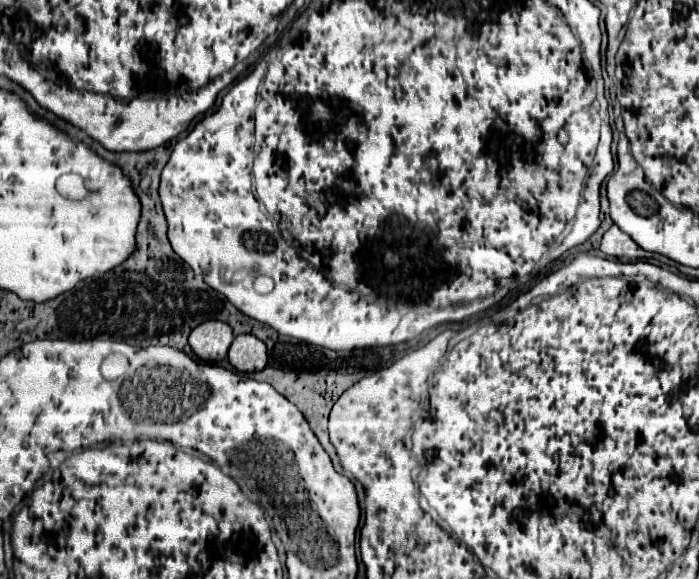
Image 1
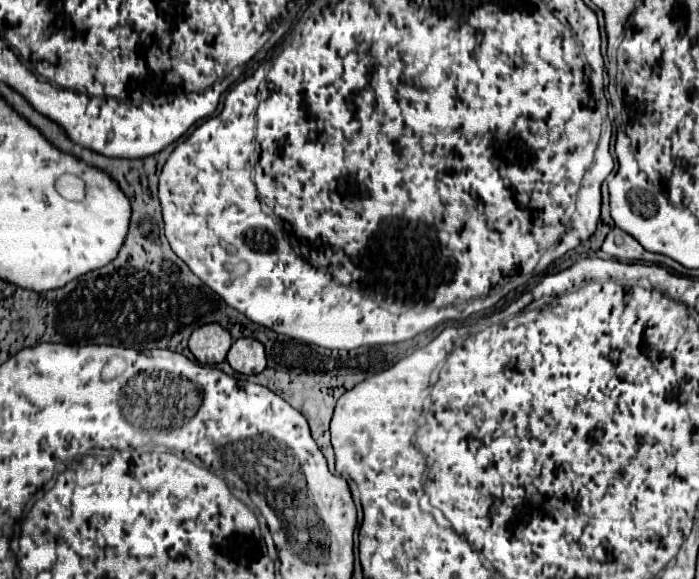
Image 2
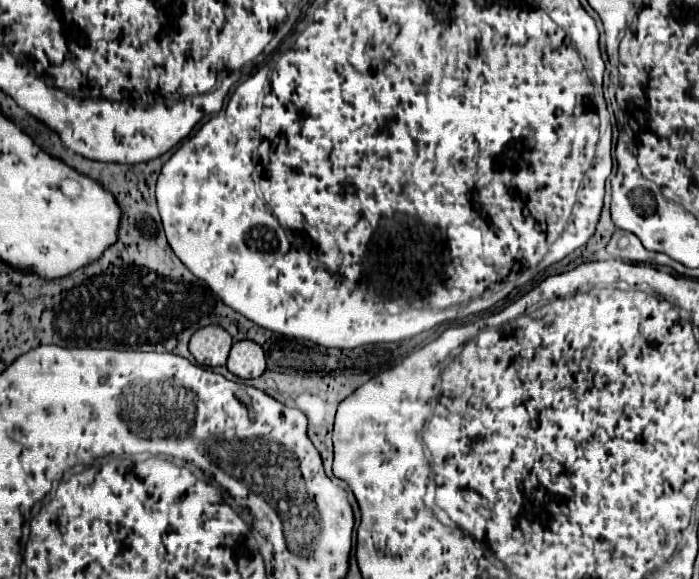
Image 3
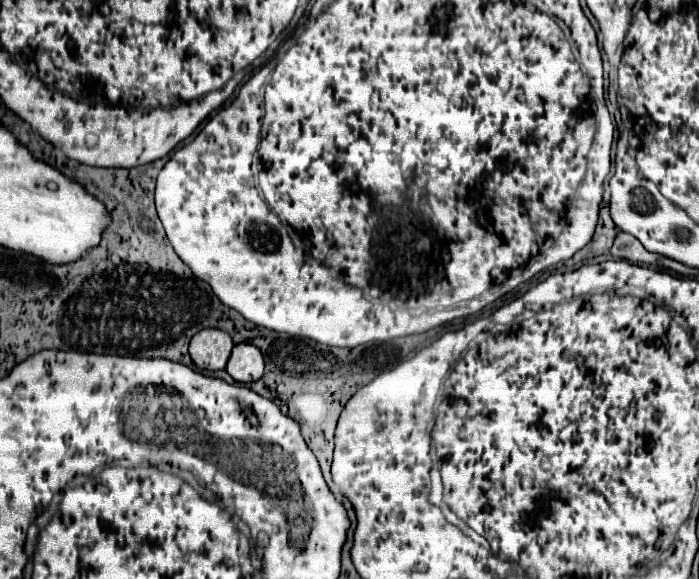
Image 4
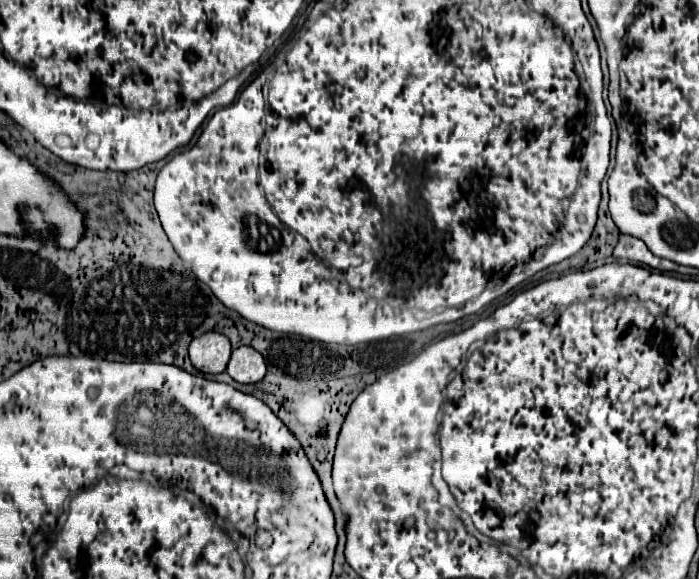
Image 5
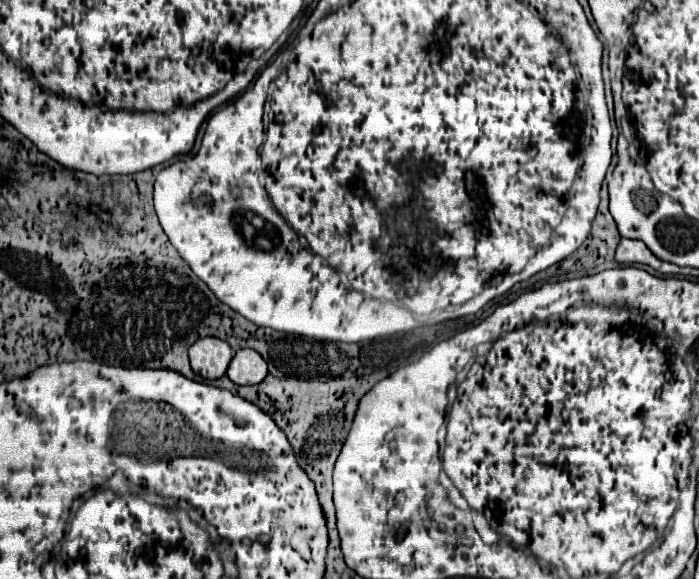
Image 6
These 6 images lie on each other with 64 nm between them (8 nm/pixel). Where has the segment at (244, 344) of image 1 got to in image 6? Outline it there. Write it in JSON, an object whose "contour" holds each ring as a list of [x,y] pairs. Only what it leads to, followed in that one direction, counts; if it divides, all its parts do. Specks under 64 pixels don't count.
{"contour":[[[240,350],[240,352],[234,354],[226,374],[238,386],[260,384],[266,376],[266,362],[254,350]]]}

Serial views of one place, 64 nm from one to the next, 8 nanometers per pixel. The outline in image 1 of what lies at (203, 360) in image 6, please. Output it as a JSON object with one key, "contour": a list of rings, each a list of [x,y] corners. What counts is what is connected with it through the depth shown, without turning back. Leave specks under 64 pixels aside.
{"contour":[[[204,322],[190,334],[192,352],[204,362],[220,362],[226,358],[234,336],[228,324]]]}

